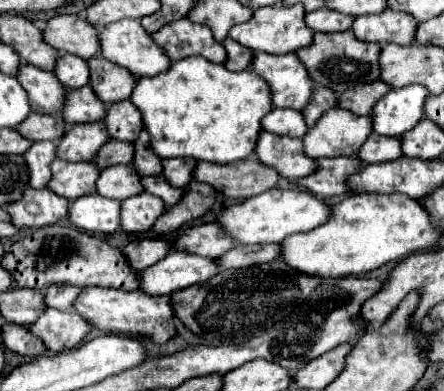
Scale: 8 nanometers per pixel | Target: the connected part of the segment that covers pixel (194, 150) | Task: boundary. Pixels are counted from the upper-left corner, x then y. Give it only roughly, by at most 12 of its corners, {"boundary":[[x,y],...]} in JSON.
{"boundary":[[185,57],[129,101],[163,158],[233,163],[267,83]]}

